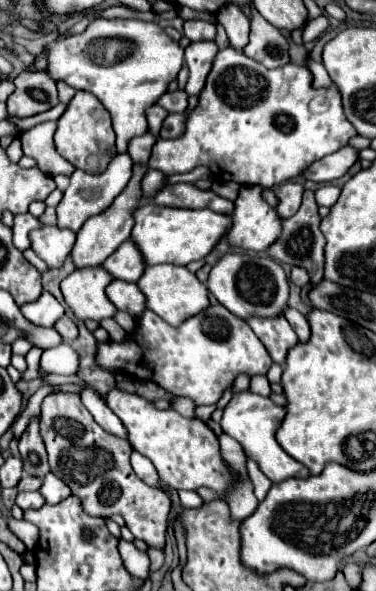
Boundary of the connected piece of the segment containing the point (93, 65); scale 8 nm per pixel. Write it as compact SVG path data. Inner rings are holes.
M103 18L93 20L85 32L49 42L43 48L43 56L47 60L45 72L55 82L65 82L71 88L83 88L87 92L93 92L111 112L113 128L117 134L117 152L127 152L129 142L135 136L147 132L149 126L145 110L157 104L157 100L167 92L169 84L177 78L183 66L183 48L177 42L173 42L157 22L143 20L103 20Z

